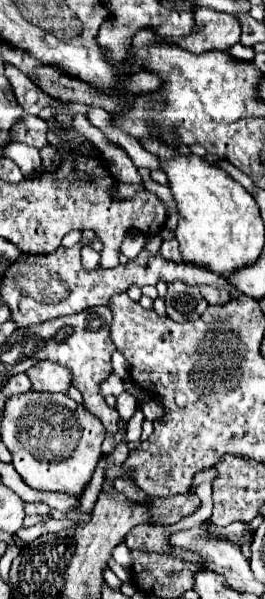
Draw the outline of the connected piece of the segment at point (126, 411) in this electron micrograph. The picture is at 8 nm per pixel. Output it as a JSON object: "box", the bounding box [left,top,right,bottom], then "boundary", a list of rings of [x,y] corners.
{"box":[116,392,138,427],"boundary":[[[123,392],[119,395],[119,397],[117,397],[116,410],[119,411],[119,415],[121,415],[121,419],[123,419],[125,427],[127,427],[127,421],[133,417],[133,413],[137,411],[137,408],[138,401],[135,397],[133,397],[133,395]]]}

